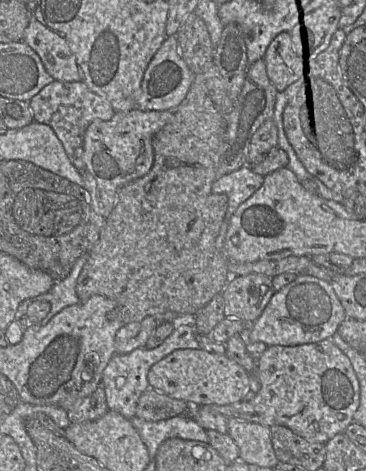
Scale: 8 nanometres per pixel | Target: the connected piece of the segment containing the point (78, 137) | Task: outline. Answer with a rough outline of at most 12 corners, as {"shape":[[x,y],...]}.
{"shape":[[54,80],[30,101],[81,173],[84,135],[116,113],[83,82]]}

